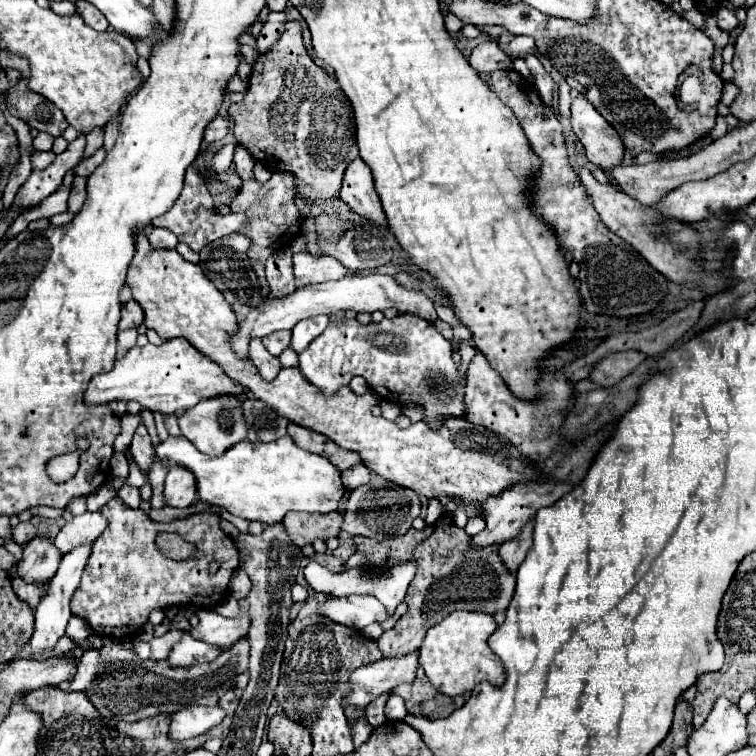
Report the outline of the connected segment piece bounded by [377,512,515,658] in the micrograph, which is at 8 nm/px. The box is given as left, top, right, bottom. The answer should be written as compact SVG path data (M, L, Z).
M449 512L439 516L433 534L415 548L415 560L417 574L411 580L405 596L409 610L377 640L377 646L385 658L415 652L423 642L427 628L441 622L453 610L473 610L493 616L497 612L505 612L513 598L515 574L507 572L507 566L501 562L499 544L483 548L475 546L473 538L451 520Z

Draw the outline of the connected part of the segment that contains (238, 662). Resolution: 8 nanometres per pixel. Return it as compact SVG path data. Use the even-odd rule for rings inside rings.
M241 638L231 648L223 650L213 662L191 666L191 668L167 668L163 660L141 660L121 640L105 640L101 652L99 674L87 688L89 700L105 718L137 722L157 714L175 714L191 704L217 706L219 698L235 688L235 678L249 668L249 640Z

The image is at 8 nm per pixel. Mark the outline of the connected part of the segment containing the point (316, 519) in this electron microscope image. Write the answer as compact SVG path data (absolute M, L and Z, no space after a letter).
M289 512L283 518L283 526L297 548L313 544L317 538L327 540L331 536L337 536L341 532L341 524L343 516L339 512L329 512L329 514Z

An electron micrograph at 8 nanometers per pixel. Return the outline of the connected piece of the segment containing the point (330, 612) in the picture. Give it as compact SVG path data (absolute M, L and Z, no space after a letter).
M363 594L363 596L355 596L355 598L331 598L327 600L327 604L323 604L321 608L323 614L327 614L327 618L337 620L339 624L345 624L349 628L365 628L373 622L383 624L385 620L393 618L387 608L371 594Z

